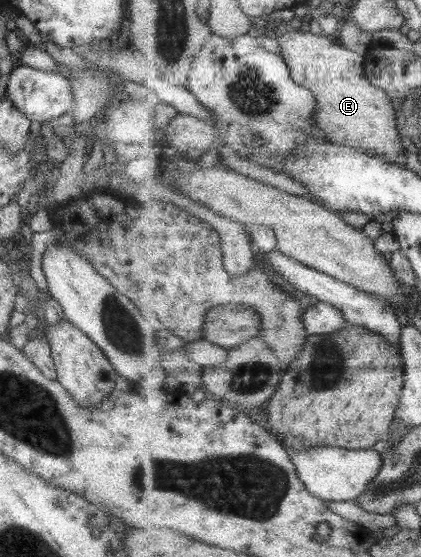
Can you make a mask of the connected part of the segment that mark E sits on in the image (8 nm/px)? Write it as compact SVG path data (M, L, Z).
M310 27L308 31L306 28L288 31L281 34L277 40L281 48L280 55L285 57L285 61L289 64L293 79L312 90L316 97L318 108L315 119L319 124L321 134L336 145L366 149L374 153L374 156L380 156L384 161L403 164L405 148L398 132L393 98L385 89L374 86L365 77L365 57L362 53L344 48L337 37L330 37Z

